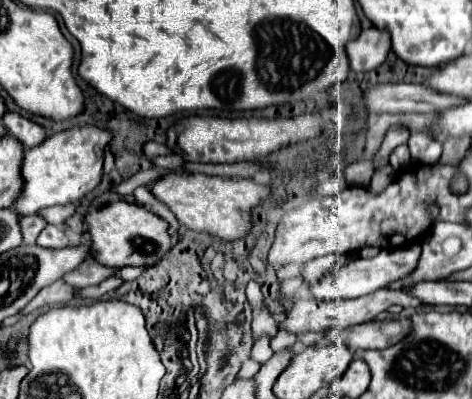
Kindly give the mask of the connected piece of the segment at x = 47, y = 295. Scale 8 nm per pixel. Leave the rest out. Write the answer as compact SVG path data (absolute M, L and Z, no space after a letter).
M63 281L51 283L49 287L45 287L37 297L33 297L33 301L27 303L25 309L21 309L23 315L29 315L31 311L39 309L39 307L53 307L53 305L61 305L71 301L73 297L73 289L69 285L65 285Z

